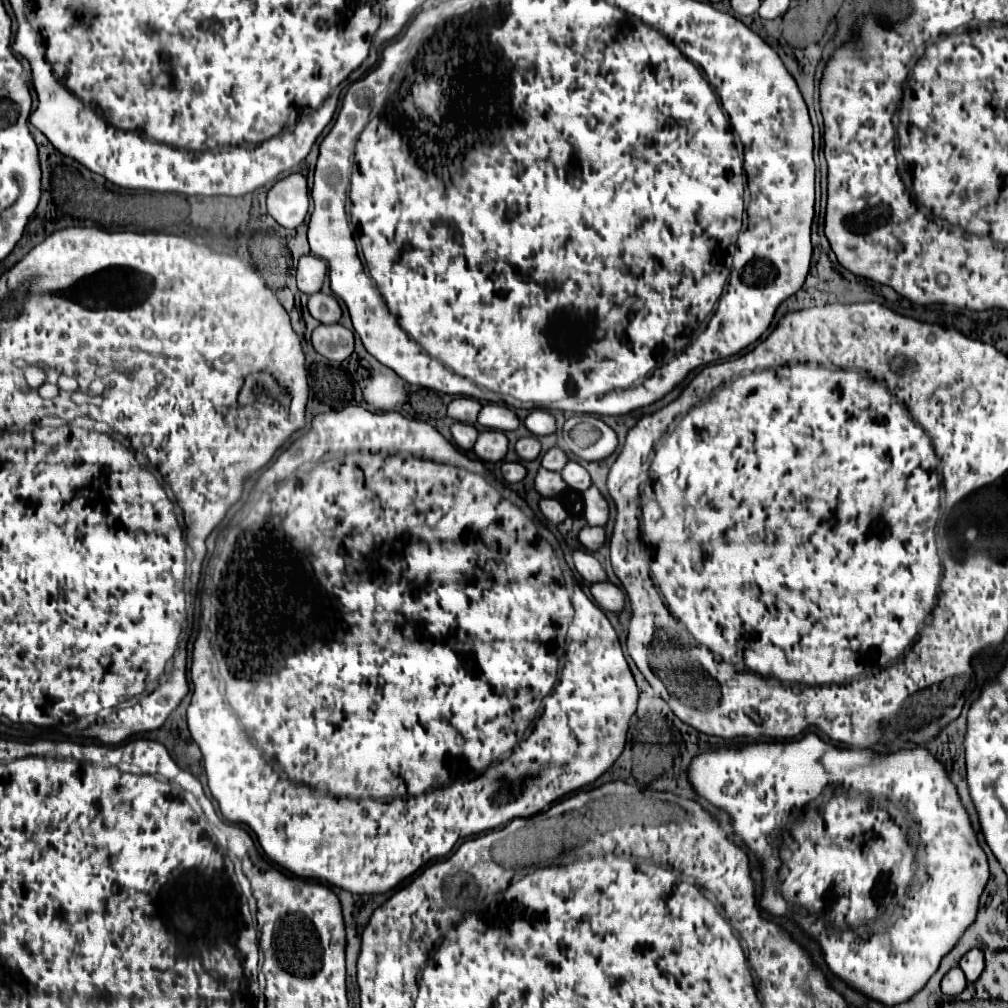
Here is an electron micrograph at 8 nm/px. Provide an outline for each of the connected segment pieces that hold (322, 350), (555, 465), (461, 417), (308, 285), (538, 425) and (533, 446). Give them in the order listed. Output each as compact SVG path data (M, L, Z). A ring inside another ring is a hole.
M318 325L312 333L314 349L330 361L344 361L354 351L354 335L344 325Z
M552 447L552 449L548 449L548 451L544 453L544 457L542 457L542 467L546 467L548 471L560 471L560 469L566 465L566 461L568 461L566 453L564 453L562 449L558 449L558 447Z
M456 397L448 405L448 417L452 417L454 421L460 421L460 423L474 423L480 407L482 407L482 403L472 397Z
M304 255L298 261L298 269L296 269L296 279L298 279L298 289L306 295L314 295L322 289L322 283L326 279L326 263L318 257L312 255Z
M534 409L530 411L530 415L526 417L524 425L528 427L528 431L536 437L540 435L550 435L556 431L556 421L554 421L554 415L546 409Z
M522 437L516 443L516 453L522 461L534 461L540 455L540 443L536 437Z

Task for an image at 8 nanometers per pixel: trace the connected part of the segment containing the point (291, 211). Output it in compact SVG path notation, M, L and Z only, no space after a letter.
M300 173L280 179L268 191L268 213L288 229L294 229L304 223L310 207L308 185Z

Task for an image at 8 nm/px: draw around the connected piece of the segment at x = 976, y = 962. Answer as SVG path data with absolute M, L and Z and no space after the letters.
M978 947L970 949L962 959L960 959L960 967L966 973L968 981L976 981L984 969L984 955Z

